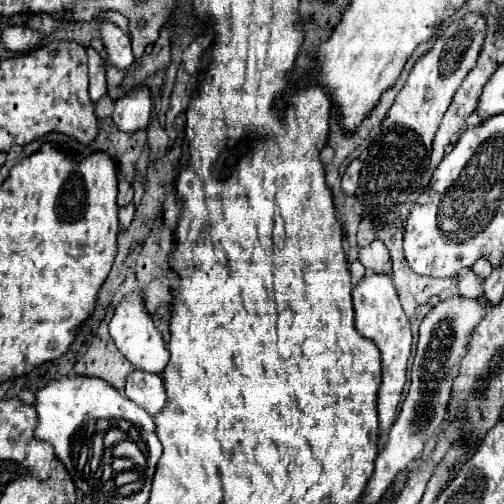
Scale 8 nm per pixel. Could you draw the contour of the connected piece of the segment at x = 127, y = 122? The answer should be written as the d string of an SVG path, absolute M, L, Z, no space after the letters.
M140 86L138 90L130 90L124 98L116 102L112 120L122 132L132 134L140 128L146 128L150 120L150 108L152 108L150 90Z

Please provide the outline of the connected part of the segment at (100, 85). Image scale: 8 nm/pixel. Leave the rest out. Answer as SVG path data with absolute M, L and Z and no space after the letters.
M88 48L88 68L90 68L90 98L98 102L106 96L106 66L94 48Z

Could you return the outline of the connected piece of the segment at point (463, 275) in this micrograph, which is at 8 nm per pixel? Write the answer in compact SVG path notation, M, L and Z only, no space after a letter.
M468 268L468 270L462 270L460 272L460 278L456 278L458 280L458 294L460 296L464 296L464 298L478 298L480 294L482 294L482 284L484 282L480 282L476 276L474 276L474 272Z

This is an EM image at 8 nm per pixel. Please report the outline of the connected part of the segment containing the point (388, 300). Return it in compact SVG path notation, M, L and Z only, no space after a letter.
M368 272L362 282L354 288L352 292L354 296L354 326L356 330L372 340L380 354L382 354L382 384L378 390L378 438L382 438L384 434L390 432L396 414L398 414L398 402L400 402L400 394L406 382L406 362L410 358L410 344L412 344L412 332L410 332L410 322L406 312L400 306L400 300L396 296L394 284L390 280L388 274L376 274L376 272Z

